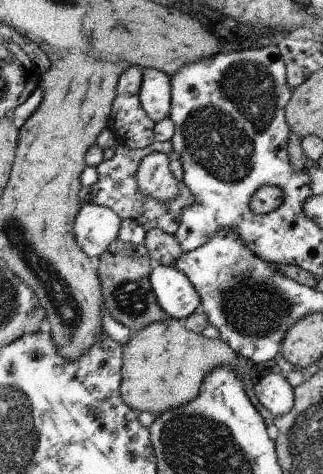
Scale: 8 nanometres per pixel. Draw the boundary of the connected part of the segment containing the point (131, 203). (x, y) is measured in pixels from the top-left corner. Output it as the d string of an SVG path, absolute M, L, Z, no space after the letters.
M170 141L167 142L154 142L151 146L145 147L145 149L131 149L123 144L117 145L117 151L113 155L112 159L103 161L96 169L99 173L99 181L91 187L91 199L92 204L109 207L121 220L129 219L139 223L146 231L149 229L163 229L166 233L175 234L177 227L180 227L181 211L189 205L193 205L193 195L189 189L185 186L183 181L177 180L177 189L179 189L179 195L167 203L161 203L161 201L155 201L147 195L142 195L137 192L137 171L140 170L141 162L147 155L151 153L163 153L167 155L171 167L177 167L177 177L181 179L181 163L173 152L173 147Z

